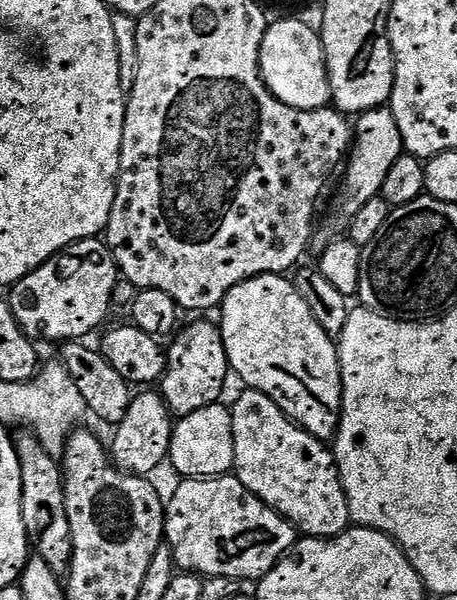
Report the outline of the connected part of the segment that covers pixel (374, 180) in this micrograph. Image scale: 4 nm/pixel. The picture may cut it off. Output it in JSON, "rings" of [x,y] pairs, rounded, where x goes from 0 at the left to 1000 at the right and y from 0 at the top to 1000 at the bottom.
{"rings":[[[849,178],[814,182],[779,197],[768,253],[751,275],[755,297],[746,302],[746,323],[737,328],[737,355],[748,365],[772,362],[803,332],[832,323],[847,285],[856,285],[864,265],[873,265],[880,253],[873,212],[864,212],[864,192]]]}

